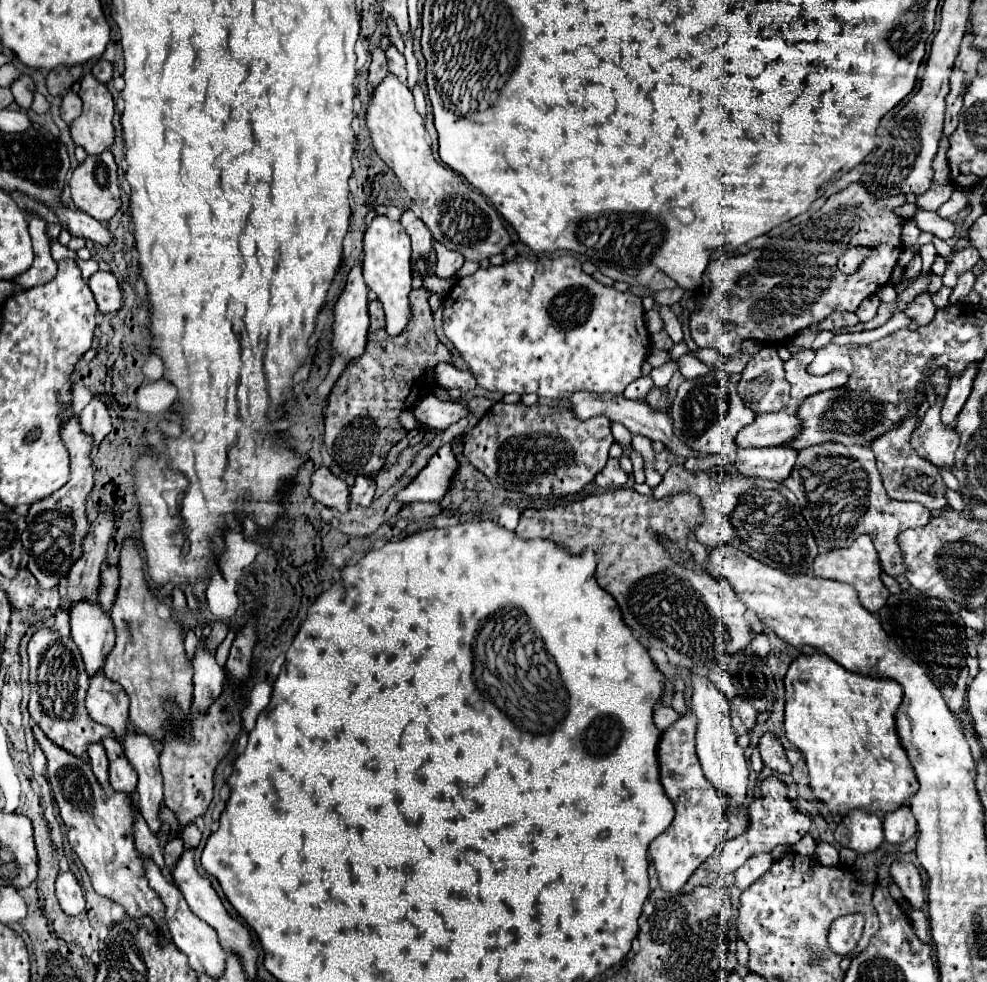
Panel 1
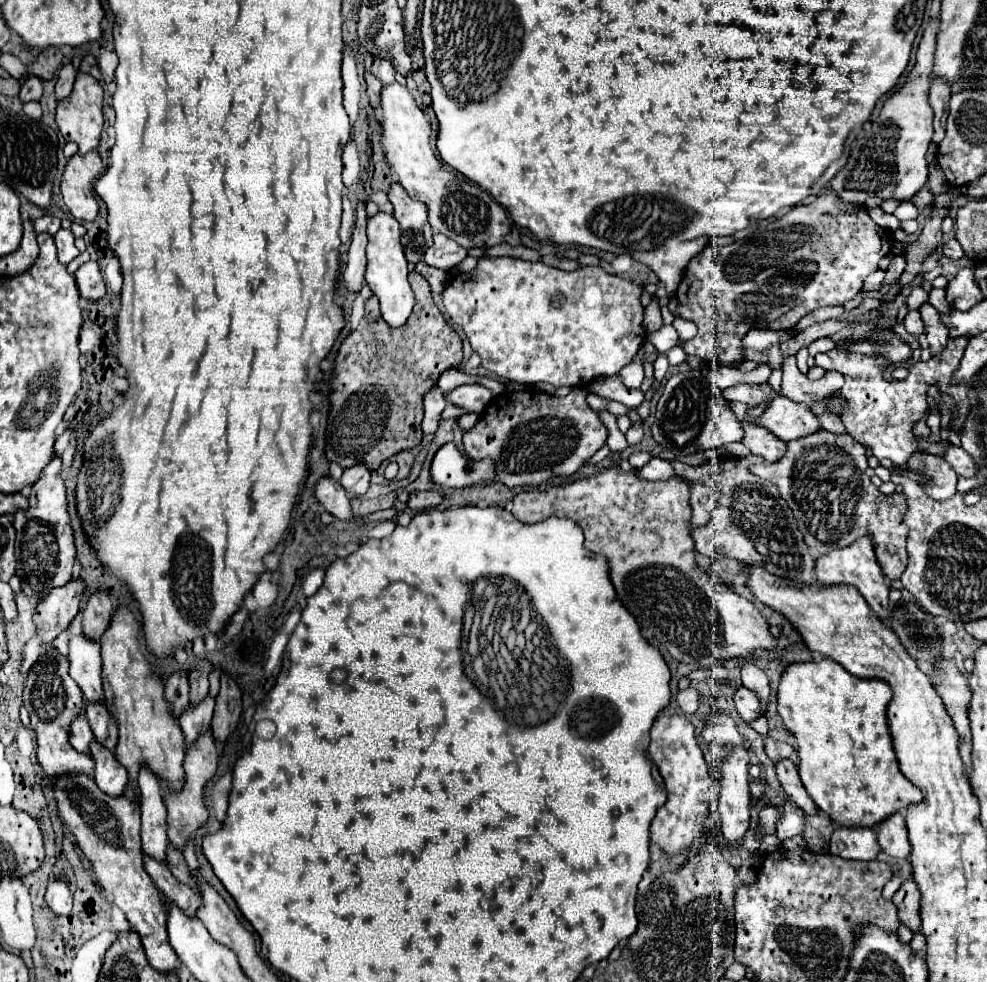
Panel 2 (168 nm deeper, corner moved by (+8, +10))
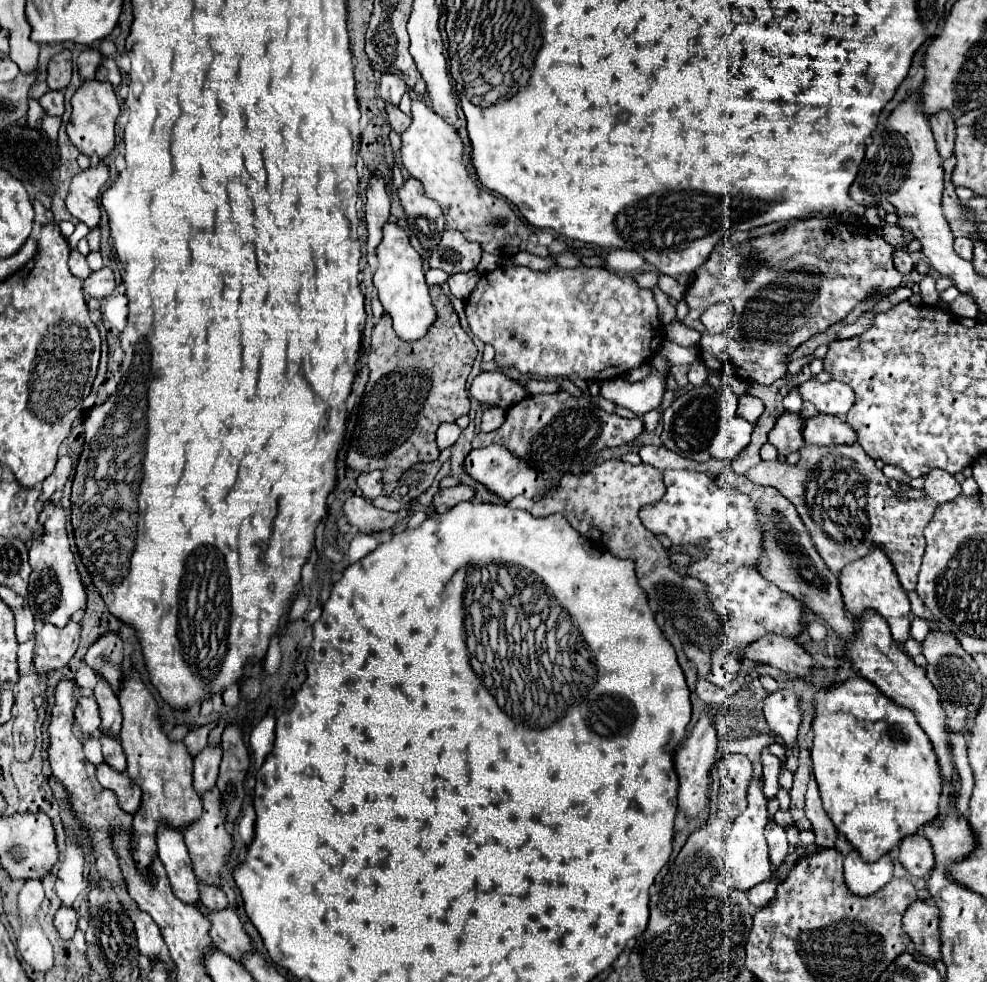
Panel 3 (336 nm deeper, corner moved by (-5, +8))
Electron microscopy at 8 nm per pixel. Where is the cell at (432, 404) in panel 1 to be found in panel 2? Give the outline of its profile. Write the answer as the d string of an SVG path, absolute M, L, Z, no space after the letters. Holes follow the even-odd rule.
M460 385L444 395L446 403L452 403L466 413L482 413L490 403L490 389L482 385Z

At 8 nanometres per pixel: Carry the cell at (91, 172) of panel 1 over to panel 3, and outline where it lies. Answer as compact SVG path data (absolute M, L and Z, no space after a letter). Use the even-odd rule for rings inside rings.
M105 163L89 167L87 171L81 171L71 179L65 205L69 213L77 221L85 223L89 229L95 229L99 225L101 217L99 195L107 185L107 179L109 179L109 169L105 167Z

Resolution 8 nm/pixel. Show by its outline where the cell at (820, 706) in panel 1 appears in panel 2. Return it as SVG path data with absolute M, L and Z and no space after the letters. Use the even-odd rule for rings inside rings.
M832 659L792 663L782 673L777 695L778 715L798 741L800 779L814 803L840 825L872 827L902 807L922 801L922 791L918 791L918 787L914 787L898 769L886 723L890 699L892 691L886 681L858 679Z

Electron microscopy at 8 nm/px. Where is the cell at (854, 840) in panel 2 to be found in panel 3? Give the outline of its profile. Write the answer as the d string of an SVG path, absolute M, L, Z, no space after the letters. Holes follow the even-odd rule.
M851 851L845 857L845 883L851 893L857 897L869 897L887 885L893 879L893 863L889 855L883 855L879 861L863 863L859 853Z

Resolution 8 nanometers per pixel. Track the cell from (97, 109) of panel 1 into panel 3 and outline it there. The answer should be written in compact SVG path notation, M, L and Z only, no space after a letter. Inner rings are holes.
M97 79L87 81L75 91L71 105L73 105L73 113L67 125L67 135L71 143L87 157L97 157L97 159L107 157L115 147L113 127L115 127L115 119L119 117L119 101L115 97L113 87L109 83L99 83Z

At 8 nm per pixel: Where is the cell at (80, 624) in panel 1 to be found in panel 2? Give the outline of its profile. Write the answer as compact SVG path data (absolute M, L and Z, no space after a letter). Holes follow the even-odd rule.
M82 631L70 633L70 675L78 683L86 701L102 701L102 659L100 659L100 641L86 637Z

